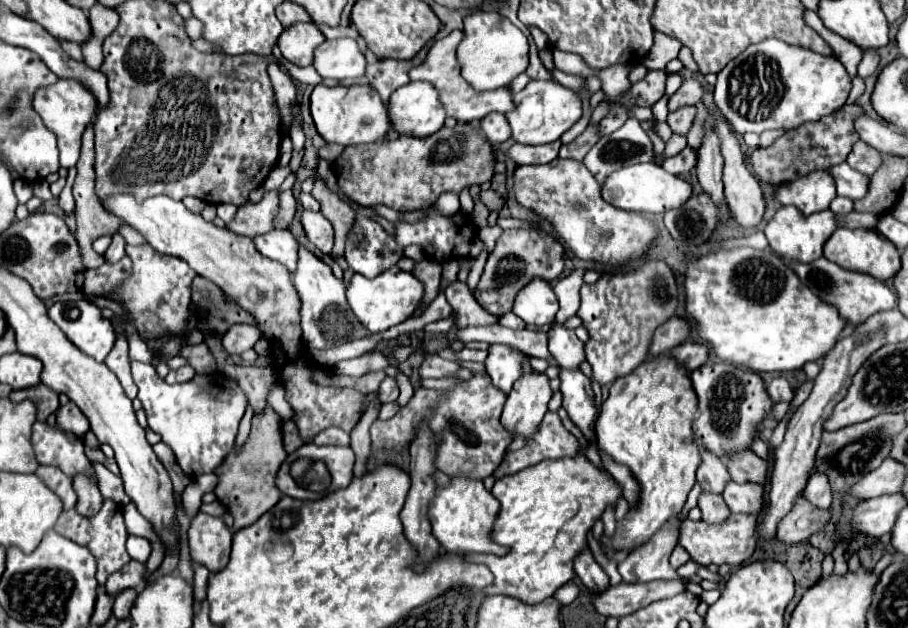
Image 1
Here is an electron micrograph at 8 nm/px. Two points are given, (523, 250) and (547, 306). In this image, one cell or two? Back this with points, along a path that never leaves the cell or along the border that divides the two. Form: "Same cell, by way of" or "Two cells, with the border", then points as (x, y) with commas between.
Two cells, with the border (513, 311), (514, 301), (519, 290), (522, 290), (529, 282), (543, 279), (552, 283)

